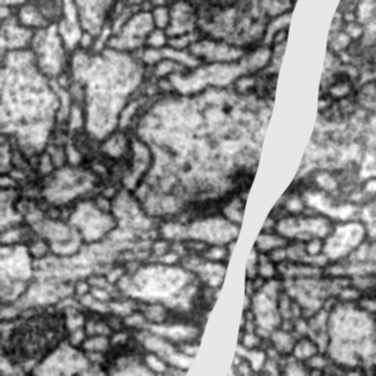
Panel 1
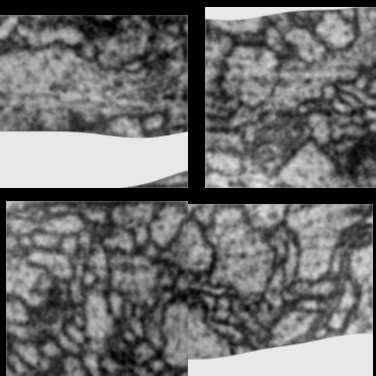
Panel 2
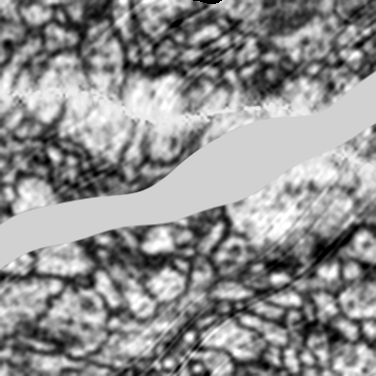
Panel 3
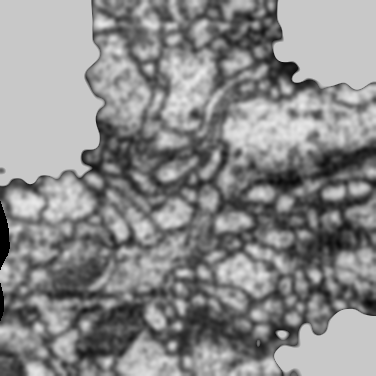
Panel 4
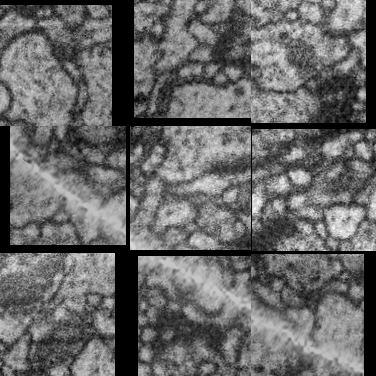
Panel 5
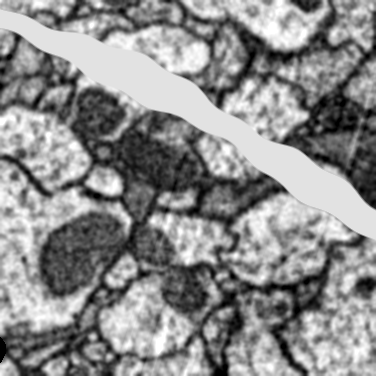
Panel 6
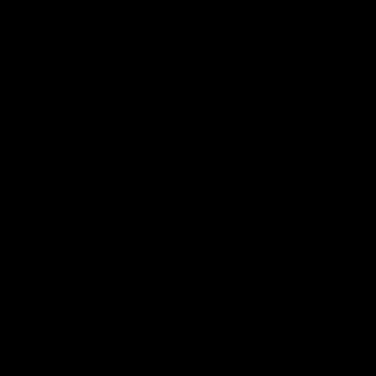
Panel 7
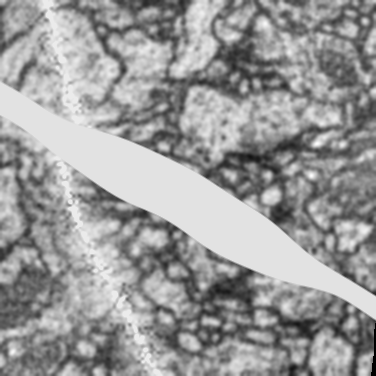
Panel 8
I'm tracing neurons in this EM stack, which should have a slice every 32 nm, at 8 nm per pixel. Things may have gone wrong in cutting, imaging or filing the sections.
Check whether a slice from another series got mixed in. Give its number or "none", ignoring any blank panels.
6

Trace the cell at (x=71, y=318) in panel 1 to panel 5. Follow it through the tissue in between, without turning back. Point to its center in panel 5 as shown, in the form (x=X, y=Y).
(x=105, y=324)

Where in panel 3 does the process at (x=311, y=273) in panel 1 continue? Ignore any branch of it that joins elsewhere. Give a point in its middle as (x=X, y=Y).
(x=358, y=364)

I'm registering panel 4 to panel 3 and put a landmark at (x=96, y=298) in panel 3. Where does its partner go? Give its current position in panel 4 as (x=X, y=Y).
(x=106, y=234)

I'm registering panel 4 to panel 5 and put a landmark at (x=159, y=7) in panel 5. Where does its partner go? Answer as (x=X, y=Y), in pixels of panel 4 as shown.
(x=216, y=22)

